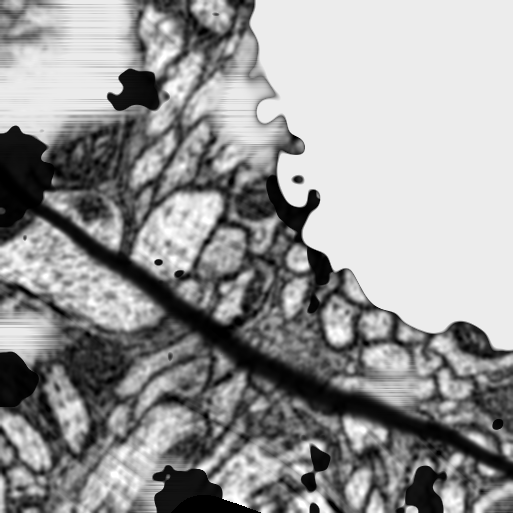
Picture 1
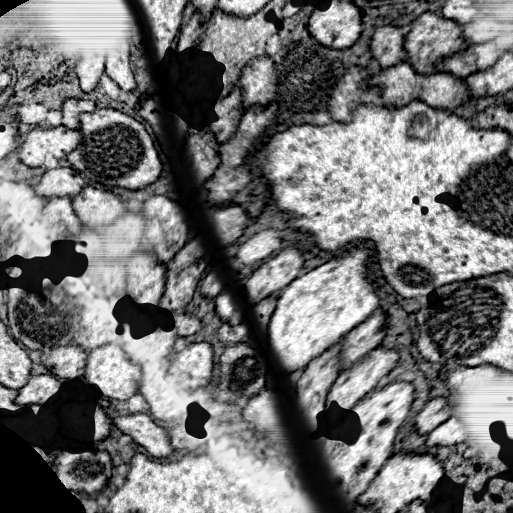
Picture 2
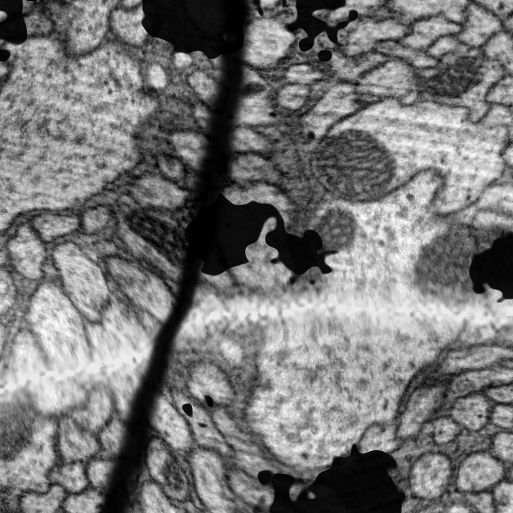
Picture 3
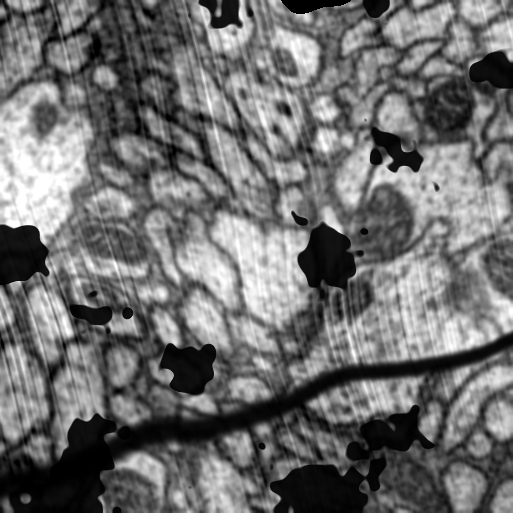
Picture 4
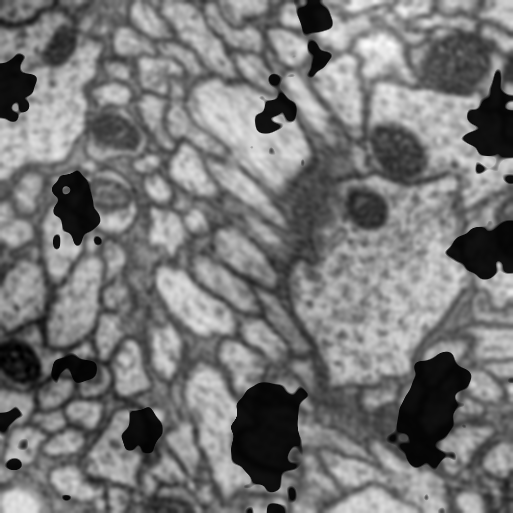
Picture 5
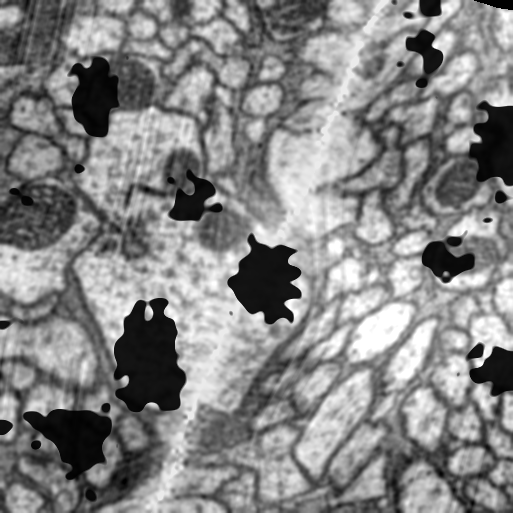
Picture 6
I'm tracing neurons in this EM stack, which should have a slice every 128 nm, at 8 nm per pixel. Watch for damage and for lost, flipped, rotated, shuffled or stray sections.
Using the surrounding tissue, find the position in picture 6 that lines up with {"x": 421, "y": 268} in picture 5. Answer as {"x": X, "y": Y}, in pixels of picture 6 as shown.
{"x": 122, "y": 278}

